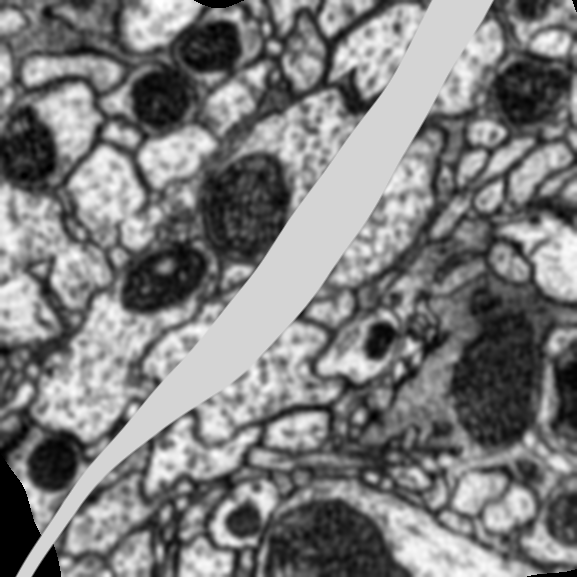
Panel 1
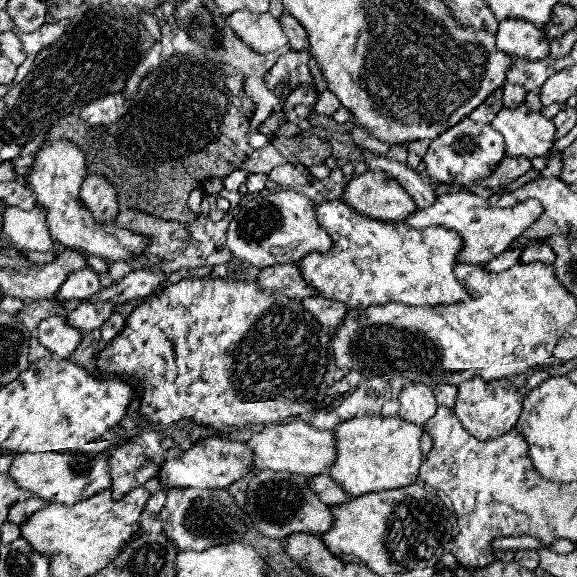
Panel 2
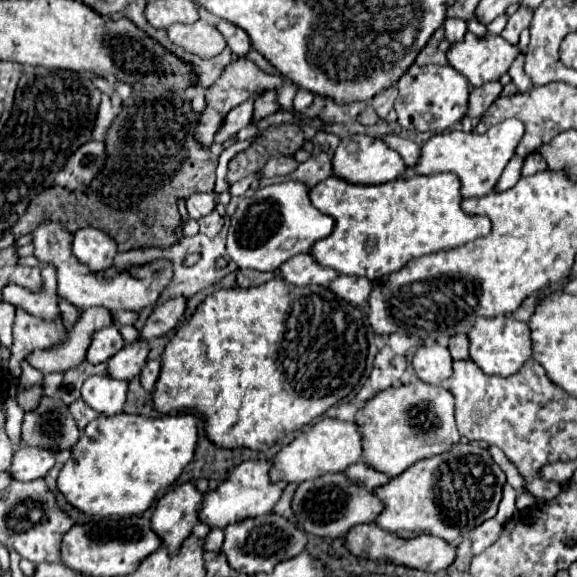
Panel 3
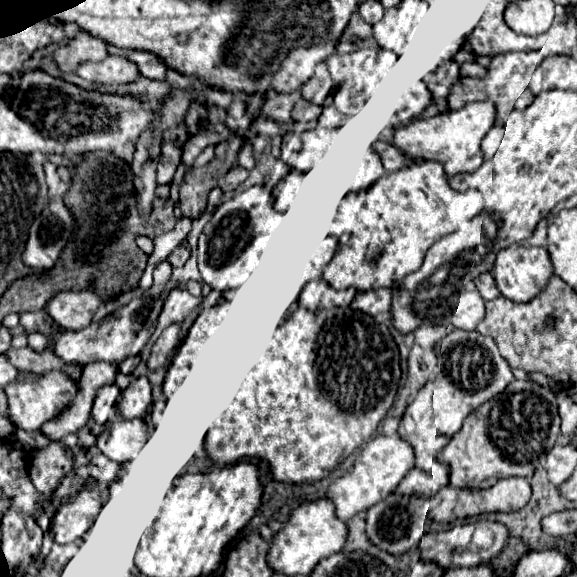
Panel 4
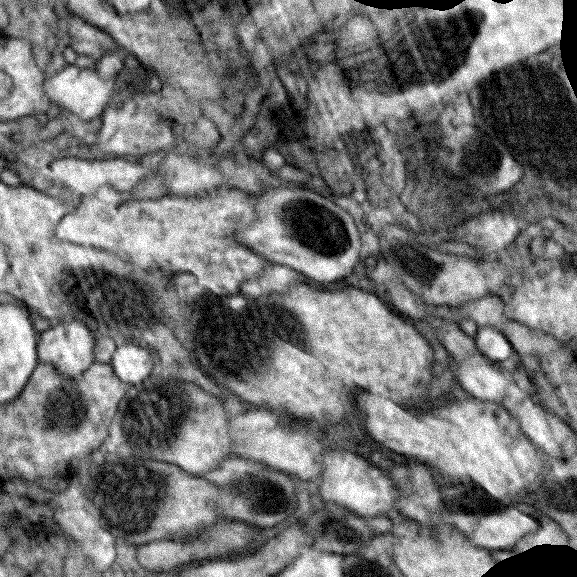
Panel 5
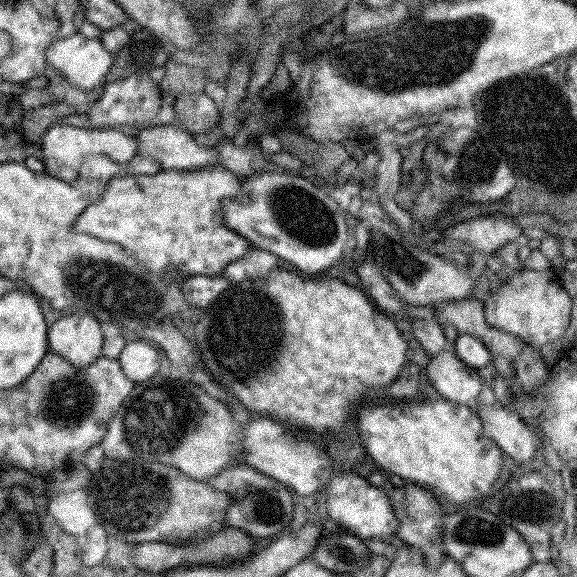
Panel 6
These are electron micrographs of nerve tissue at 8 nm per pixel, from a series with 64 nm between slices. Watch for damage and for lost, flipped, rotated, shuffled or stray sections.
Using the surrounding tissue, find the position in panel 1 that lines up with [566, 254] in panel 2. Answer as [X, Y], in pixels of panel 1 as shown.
[75, 468]

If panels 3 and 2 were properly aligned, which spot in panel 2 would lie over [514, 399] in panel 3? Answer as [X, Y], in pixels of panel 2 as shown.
[484, 462]

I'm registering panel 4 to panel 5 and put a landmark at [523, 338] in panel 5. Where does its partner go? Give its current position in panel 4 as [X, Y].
[76, 411]

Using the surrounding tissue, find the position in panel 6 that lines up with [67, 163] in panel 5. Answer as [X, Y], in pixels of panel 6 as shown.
[65, 130]

